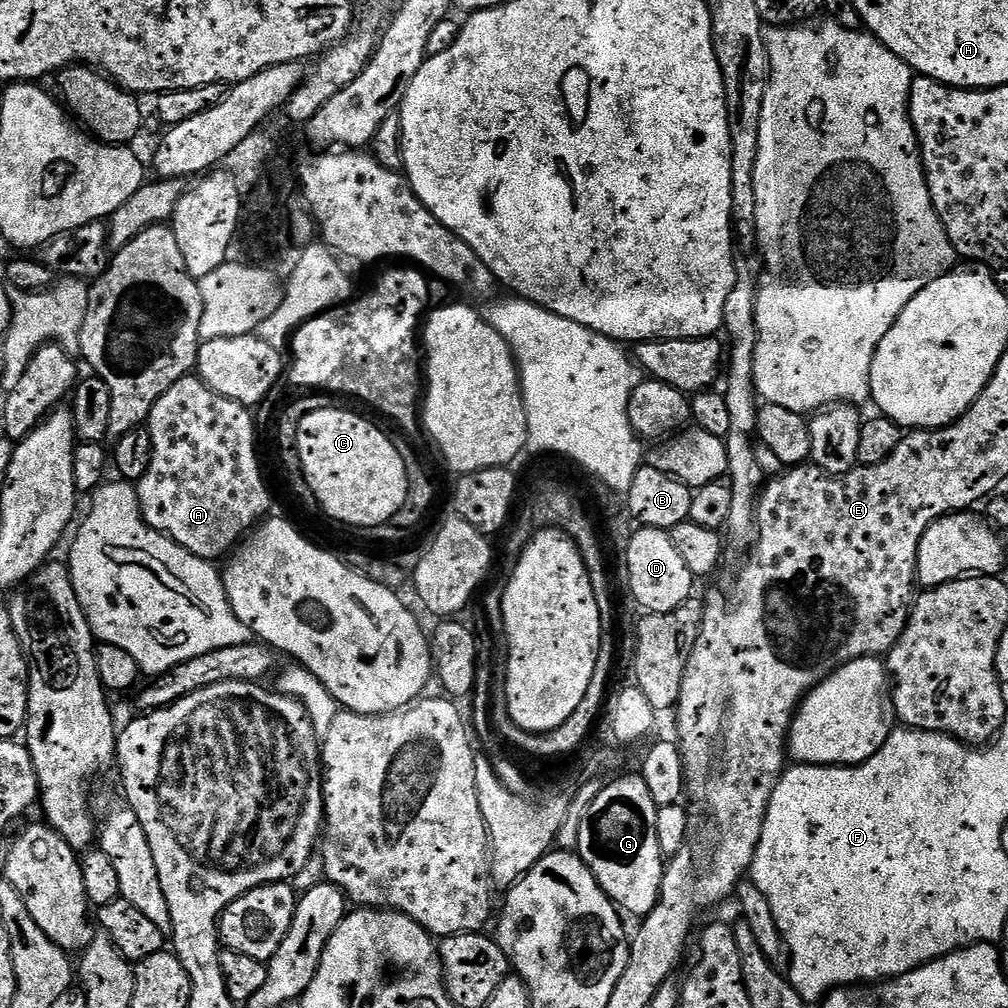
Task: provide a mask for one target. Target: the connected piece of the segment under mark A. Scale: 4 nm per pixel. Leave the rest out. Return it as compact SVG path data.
M189 374L174 382L174 386L170 386L170 390L166 390L166 394L162 394L162 398L154 402L154 410L150 410L148 415L146 427L150 430L150 442L154 442L154 454L150 454L150 470L146 470L146 474L142 474L142 478L135 481L140 513L144 515L144 521L149 528L163 532L175 544L190 550L190 554L203 560L216 562L219 561L219 556L227 557L271 513L268 511L272 508L272 496L268 493L268 484L264 481L263 470L260 469L260 456L256 453L256 424L248 412L251 411L245 405L218 394L206 381L200 379L199 375Z

